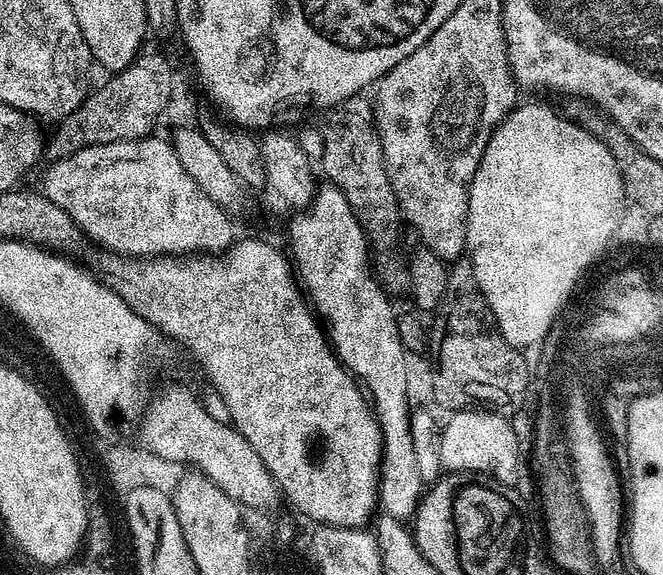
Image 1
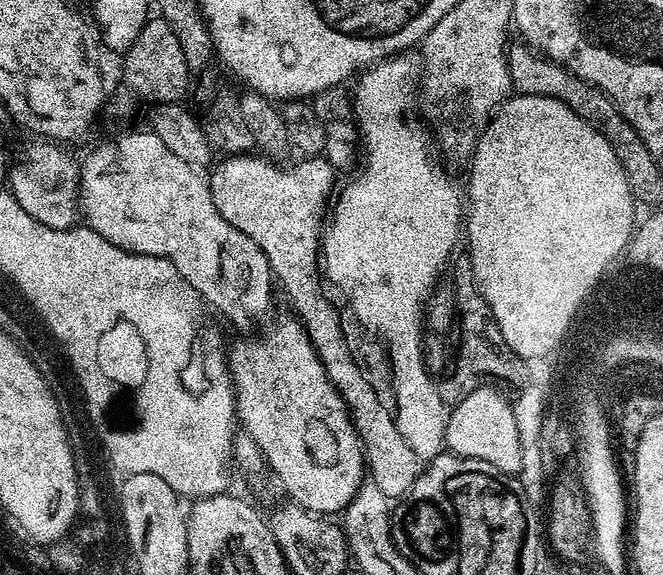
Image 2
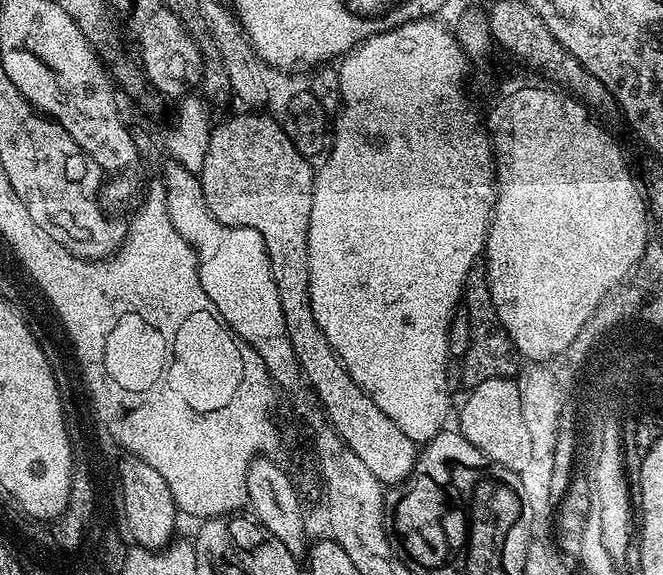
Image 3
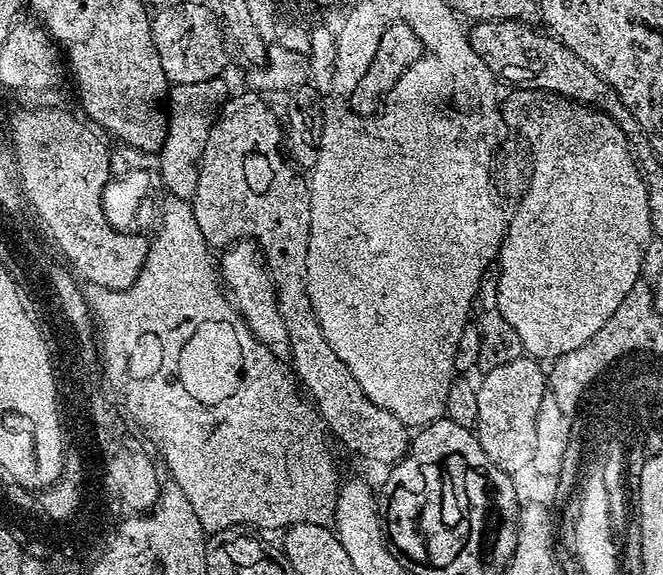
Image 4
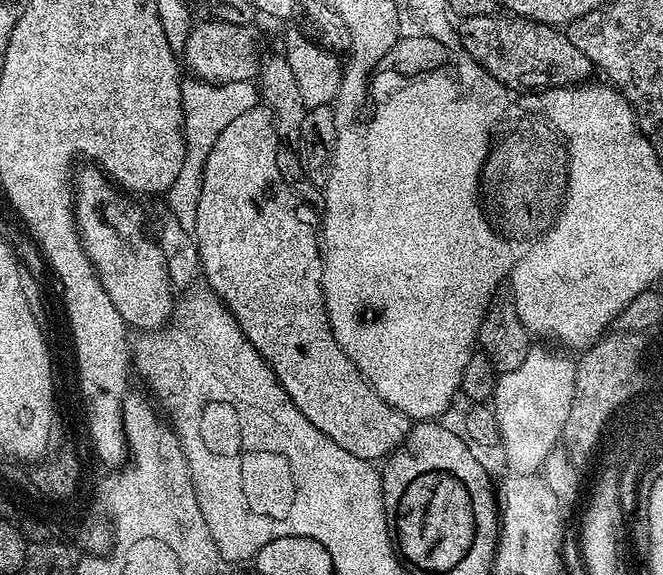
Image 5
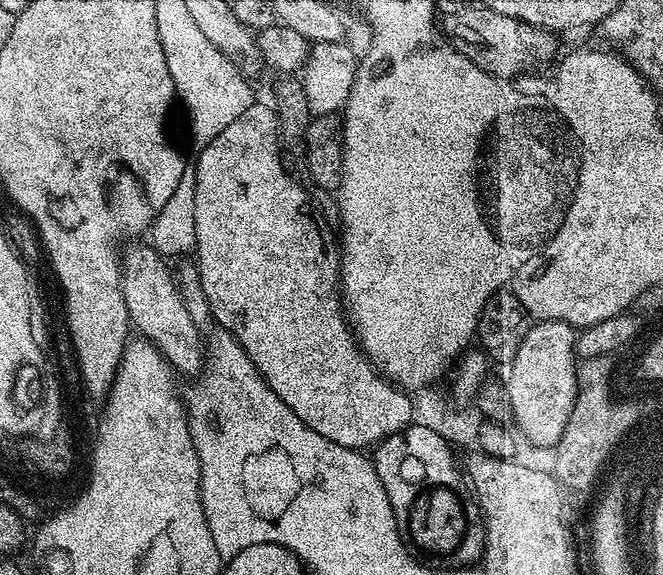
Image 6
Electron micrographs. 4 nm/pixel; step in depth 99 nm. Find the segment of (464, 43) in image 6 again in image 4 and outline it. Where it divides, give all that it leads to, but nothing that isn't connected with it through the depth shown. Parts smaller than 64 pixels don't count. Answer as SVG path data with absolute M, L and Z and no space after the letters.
M482 20L473 23L471 27L468 32L468 45L472 47L474 54L478 54L478 58L482 58L482 62L490 69L493 76L503 83L505 80L506 83L512 84L508 86L529 88L532 92L547 92L557 98L563 98L605 114L615 113L615 108L621 107L618 90L614 90L614 86L610 86L606 78L598 74L598 70L586 66L586 62L582 62L582 58L578 58L574 50L570 50L547 31L535 32L537 30L535 27L521 24L516 20Z

